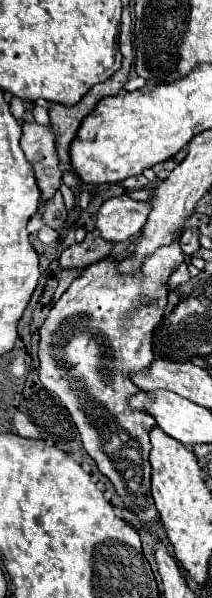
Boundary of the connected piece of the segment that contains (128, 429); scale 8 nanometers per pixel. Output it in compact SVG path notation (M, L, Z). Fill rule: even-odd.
M173 243L169 247L161 247L153 257L145 259L143 273L137 277L125 277L117 273L115 261L97 261L89 265L79 279L71 283L71 287L61 295L61 299L53 305L49 311L45 323L39 329L41 341L39 341L39 379L43 387L51 393L55 393L63 405L67 407L73 423L77 425L81 433L81 441L85 451L95 459L99 471L111 479L115 485L119 497L127 507L137 511L139 519L149 523L153 517L157 517L157 509L153 505L151 497L151 485L149 485L149 429L155 425L153 415L145 411L133 411L129 409L129 401L135 393L141 393L133 383L133 375L147 373L153 363L153 351L151 351L151 333L153 325L161 321L163 307L167 303L167 277L173 271L177 263L185 259L179 243ZM145 299L157 299L153 305L139 301ZM97 407L105 411L105 417L97 413Z

